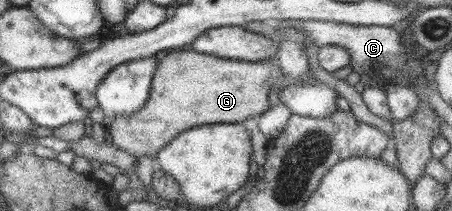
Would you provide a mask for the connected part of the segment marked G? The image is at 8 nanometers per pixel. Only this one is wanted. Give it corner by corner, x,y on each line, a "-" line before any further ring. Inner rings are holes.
172,50
157,62
145,103
131,115
114,117
105,130
106,137
112,139
112,144
117,149
126,151
136,159
143,157
143,155
154,159
156,153
182,131
200,125
241,123
247,117
259,117
269,108
267,93
269,93
271,85
282,76
282,71
274,59
251,63
250,61
223,59
192,50

